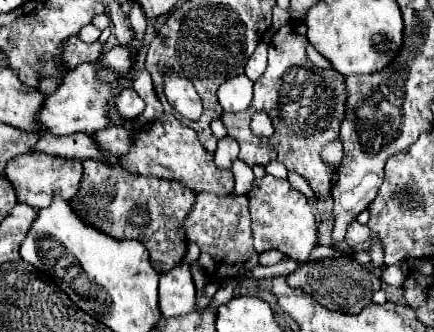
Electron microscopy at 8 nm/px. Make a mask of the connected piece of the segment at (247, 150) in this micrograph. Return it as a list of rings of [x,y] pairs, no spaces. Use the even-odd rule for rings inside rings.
[[[292,20],[282,26],[268,46],[268,68],[254,82],[254,100],[246,112],[240,114],[222,114],[222,122],[232,138],[240,144],[240,160],[248,166],[266,166],[272,160],[284,162],[288,170],[298,172],[314,188],[318,200],[332,198],[332,176],[334,168],[324,164],[320,152],[324,144],[330,144],[338,138],[340,124],[344,120],[346,108],[346,86],[344,76],[336,70],[316,68],[306,58],[306,28],[304,22]],[[264,110],[272,114],[274,134],[266,140],[250,130],[250,116]]]

